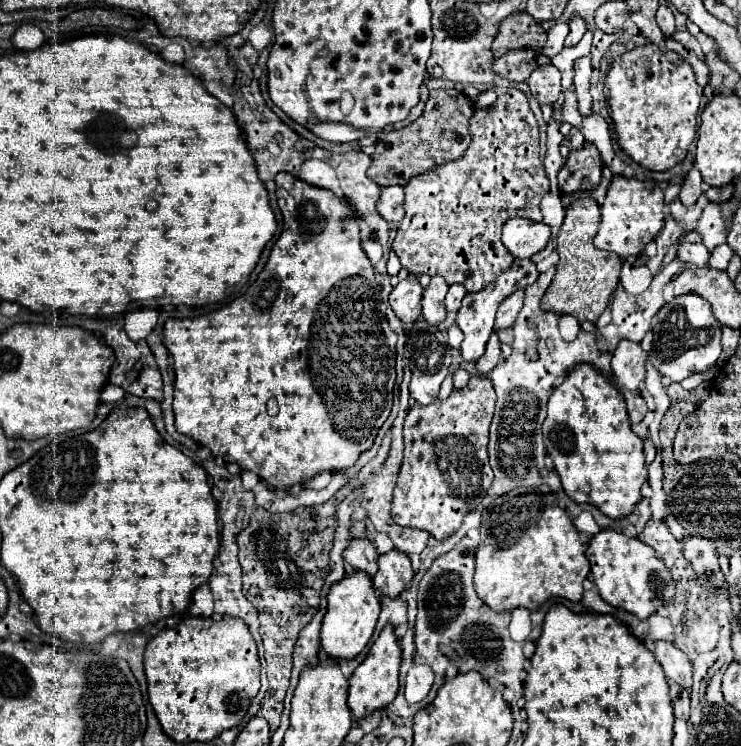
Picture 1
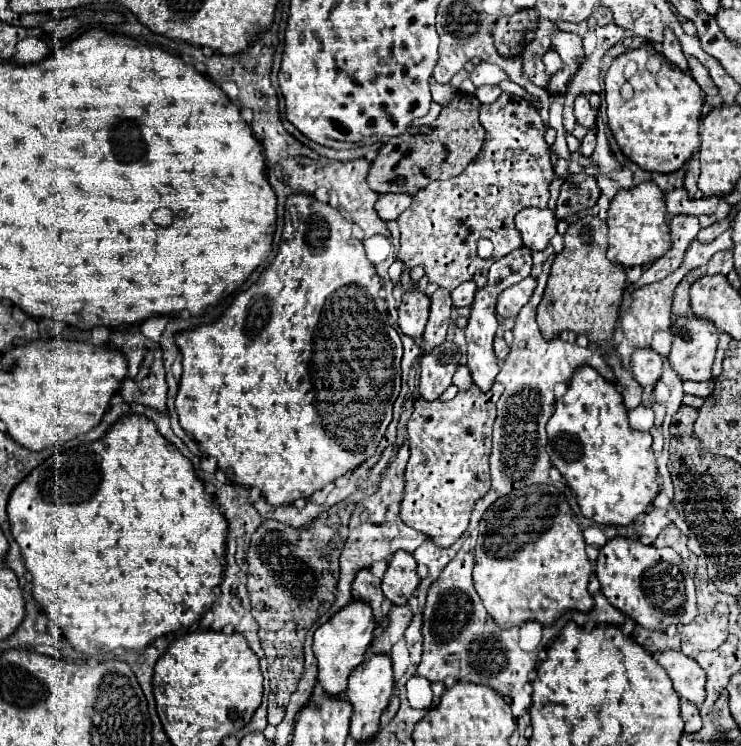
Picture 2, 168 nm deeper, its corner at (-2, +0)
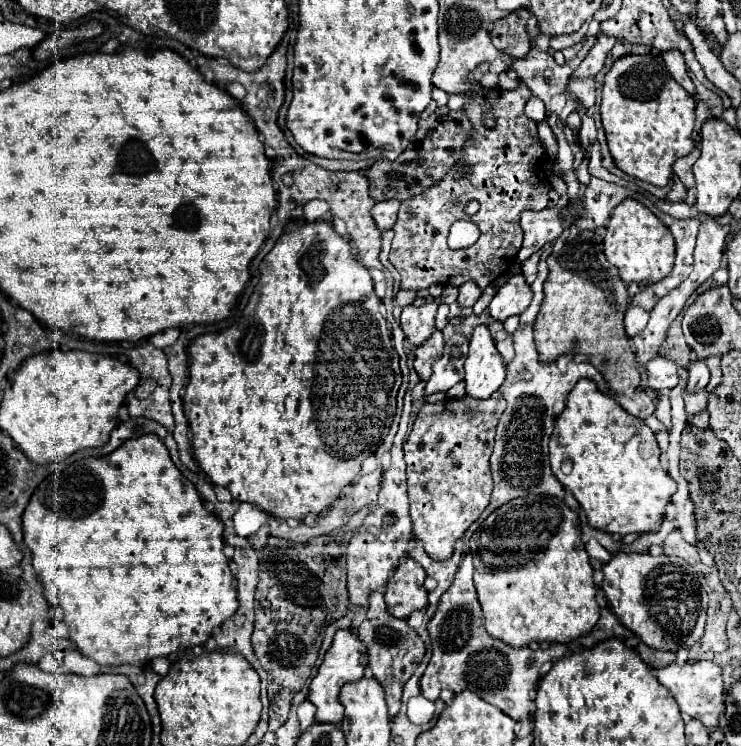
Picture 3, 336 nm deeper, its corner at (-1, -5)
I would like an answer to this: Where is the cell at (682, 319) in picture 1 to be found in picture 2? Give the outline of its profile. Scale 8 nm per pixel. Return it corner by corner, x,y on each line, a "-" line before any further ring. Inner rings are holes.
677,318
671,326
675,340
669,364
681,380
709,380
717,350
717,330
711,322
699,318

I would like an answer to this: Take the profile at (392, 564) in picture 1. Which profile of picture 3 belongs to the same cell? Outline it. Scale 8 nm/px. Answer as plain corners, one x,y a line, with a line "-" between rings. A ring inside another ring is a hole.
410,557
402,559
394,575
386,583
386,605
394,617
406,619
412,611
428,605
428,591
424,589
424,569

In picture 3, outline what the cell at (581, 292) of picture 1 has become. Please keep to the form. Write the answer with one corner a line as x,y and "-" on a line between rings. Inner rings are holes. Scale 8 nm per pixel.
582,231
576,239
564,243
562,251
548,257
548,279
544,281
544,301
534,323
534,339
540,361
556,361
558,355
582,355
592,363
608,381
616,395
632,397
640,387
640,373
634,365
634,353
628,345
628,335
624,331
624,311
628,307
626,283
618,277
616,267
608,263
604,255
604,241
596,231

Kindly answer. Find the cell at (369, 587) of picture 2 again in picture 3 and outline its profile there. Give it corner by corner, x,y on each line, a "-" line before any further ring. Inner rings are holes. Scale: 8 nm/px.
374,591
368,597
368,619
364,619
362,625
358,627
358,637
368,649
368,661
370,661
374,677
380,681
380,685
386,691
388,715
396,717
400,711
402,687
412,677
414,669
418,667
418,663
424,655
424,645
422,645
420,637
416,635
416,631
410,629
404,619
396,619
390,615
390,611
386,609
386,603
384,603
384,595
380,591

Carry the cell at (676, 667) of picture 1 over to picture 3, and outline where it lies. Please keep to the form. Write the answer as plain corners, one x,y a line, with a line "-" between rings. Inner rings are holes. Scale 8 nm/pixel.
694,661
684,665
670,663
658,669
658,681
672,691
684,719
690,717
700,719
708,729
714,729
718,725
718,719
724,711
724,699
722,699
724,685
722,685
722,673
718,665
714,665
712,661

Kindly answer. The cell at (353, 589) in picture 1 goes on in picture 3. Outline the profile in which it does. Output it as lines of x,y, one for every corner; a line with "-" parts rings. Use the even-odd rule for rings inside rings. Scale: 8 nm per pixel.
338,629
330,649
324,655
324,661
318,669
318,675
310,683
308,699
316,705
316,721
320,723
340,723
344,717
344,705
340,703
340,689
348,681
356,681
364,675
366,669
366,649
352,629

